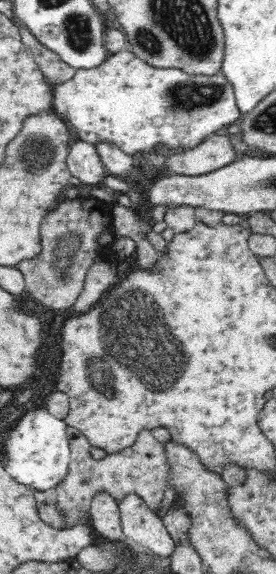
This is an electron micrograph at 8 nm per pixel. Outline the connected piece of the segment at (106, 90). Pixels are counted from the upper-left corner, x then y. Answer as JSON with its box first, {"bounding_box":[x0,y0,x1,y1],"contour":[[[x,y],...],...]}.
{"bounding_box":[19,24,243,157],"contour":[[[19,24],[19,30],[23,45],[33,52],[34,60],[53,86],[54,98],[51,109],[63,120],[69,121],[77,129],[79,139],[87,143],[115,143],[131,157],[133,155],[140,157],[141,153],[151,153],[157,145],[165,145],[171,149],[183,147],[186,150],[199,145],[217,129],[238,123],[243,116],[237,107],[233,86],[222,74],[189,75],[177,68],[153,67],[139,59],[129,48],[109,54],[101,65],[93,69],[76,70],[75,67],[65,63],[59,54],[39,42],[27,26]]]}

